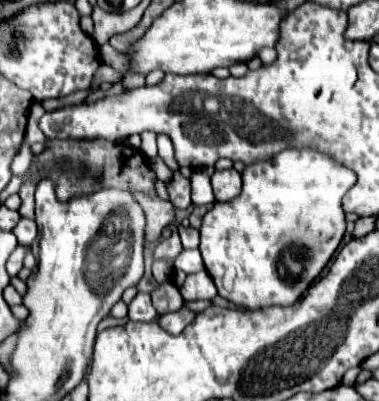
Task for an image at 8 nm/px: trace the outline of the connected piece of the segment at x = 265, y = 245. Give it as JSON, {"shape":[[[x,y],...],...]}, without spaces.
{"shape":[[[313,146],[285,148],[269,160],[259,160],[243,170],[243,190],[229,202],[215,202],[203,216],[201,256],[219,296],[249,310],[291,306],[321,274],[345,234],[343,196],[357,182],[357,174]]]}

